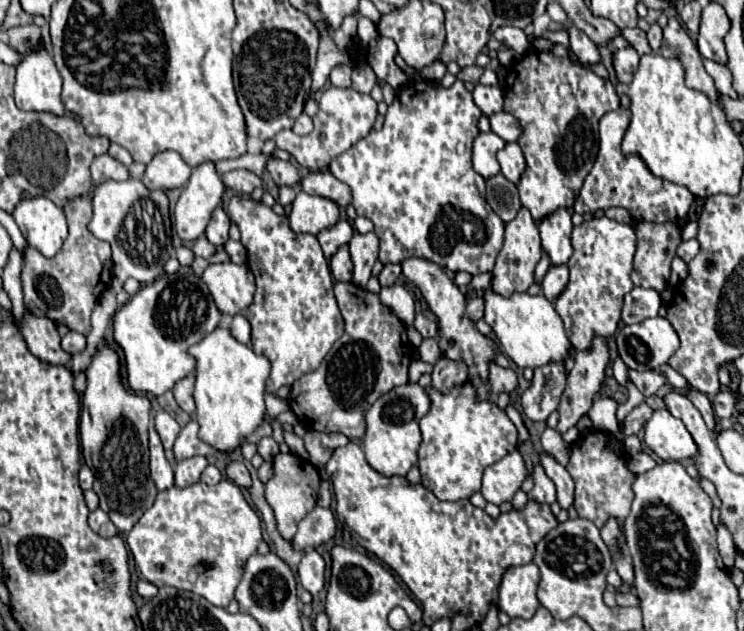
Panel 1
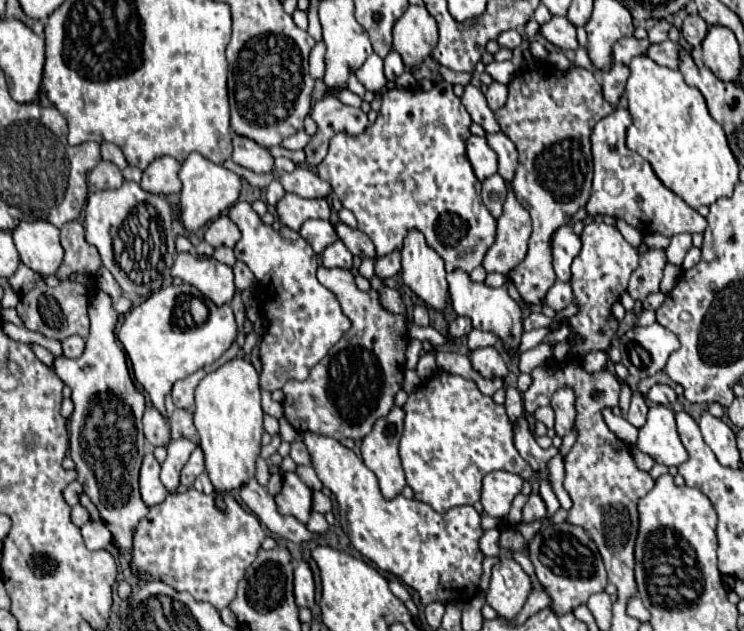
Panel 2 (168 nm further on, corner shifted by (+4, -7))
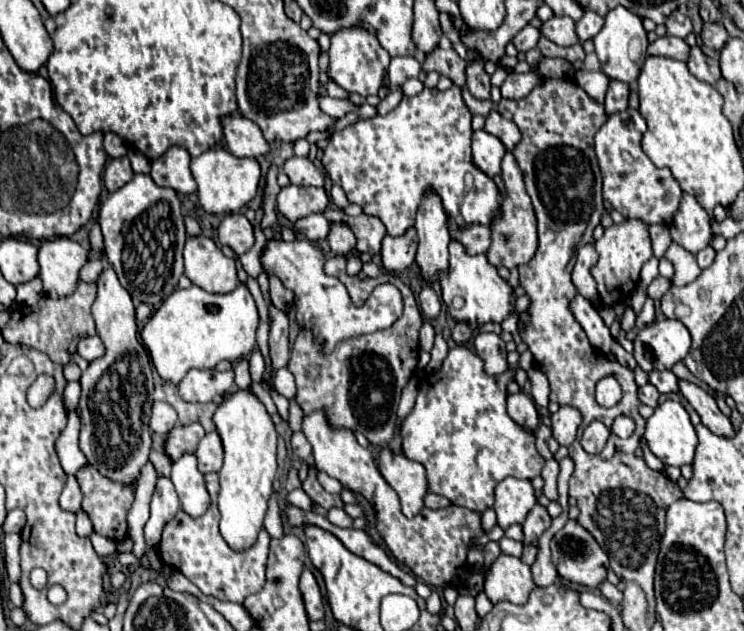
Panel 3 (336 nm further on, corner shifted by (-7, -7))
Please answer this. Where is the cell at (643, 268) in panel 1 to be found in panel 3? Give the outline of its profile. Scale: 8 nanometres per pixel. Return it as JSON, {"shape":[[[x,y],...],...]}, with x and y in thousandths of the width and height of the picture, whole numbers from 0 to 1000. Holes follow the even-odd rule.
{"shape":[[[883,439],[883,442],[878,442],[878,448],[870,455],[870,464],[872,464],[872,471],[875,471],[878,477],[883,477],[883,474],[888,474],[888,471],[897,464],[899,455],[902,455],[902,445],[897,445],[894,439]]]}

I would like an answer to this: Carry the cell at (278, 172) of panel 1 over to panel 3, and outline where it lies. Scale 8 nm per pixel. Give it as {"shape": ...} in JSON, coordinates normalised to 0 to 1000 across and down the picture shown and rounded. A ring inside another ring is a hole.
{"shape":[[[321,179],[300,182],[300,217],[305,223],[305,233],[319,249],[351,249],[362,239],[362,230],[348,211],[348,201],[340,192],[332,192],[332,185]]]}

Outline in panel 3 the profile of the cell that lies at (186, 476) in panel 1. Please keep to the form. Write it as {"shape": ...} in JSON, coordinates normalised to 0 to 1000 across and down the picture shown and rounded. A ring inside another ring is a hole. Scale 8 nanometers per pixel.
{"shape":[[[292,683],[278,686],[267,699],[265,727],[267,727],[267,746],[270,750],[281,750],[281,746],[294,746],[297,743],[297,737],[300,737],[300,705],[297,705],[297,693],[294,693]]]}

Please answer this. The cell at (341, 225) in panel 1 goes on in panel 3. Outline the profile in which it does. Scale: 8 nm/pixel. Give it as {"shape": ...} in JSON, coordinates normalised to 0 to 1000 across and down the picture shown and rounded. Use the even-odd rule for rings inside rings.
{"shape":[[[421,338],[418,344],[407,344],[394,353],[394,366],[402,366],[415,382],[437,379],[442,369],[442,350],[431,338]]]}

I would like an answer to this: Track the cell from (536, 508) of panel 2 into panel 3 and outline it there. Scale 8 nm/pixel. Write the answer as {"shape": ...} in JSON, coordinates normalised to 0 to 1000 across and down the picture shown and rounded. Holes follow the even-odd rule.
{"shape":[[[722,797],[711,810],[711,816],[700,835],[703,835],[703,864],[719,867],[724,861],[724,851],[730,848],[730,842],[741,835],[741,819],[738,819],[735,807]]]}

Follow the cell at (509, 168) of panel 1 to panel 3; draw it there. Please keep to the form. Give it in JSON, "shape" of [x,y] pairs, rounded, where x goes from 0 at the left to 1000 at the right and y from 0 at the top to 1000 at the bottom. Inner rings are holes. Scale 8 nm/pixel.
{"shape":[[[665,173],[652,185],[652,201],[649,201],[649,204],[652,204],[655,211],[671,217],[684,239],[690,239],[692,230],[695,230],[698,220],[700,220],[700,211],[698,211],[695,198],[692,198],[690,192],[679,189],[676,182],[671,182]]]}

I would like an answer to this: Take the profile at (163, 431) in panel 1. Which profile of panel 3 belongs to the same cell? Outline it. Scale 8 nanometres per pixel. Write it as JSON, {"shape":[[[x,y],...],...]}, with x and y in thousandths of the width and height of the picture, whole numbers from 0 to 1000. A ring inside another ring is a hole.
{"shape":[[[208,635],[206,639],[206,655],[203,655],[203,667],[200,677],[211,686],[211,689],[224,689],[238,670],[238,655],[227,639],[219,635]]]}

